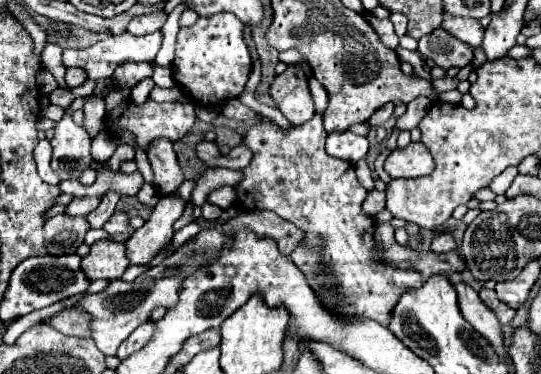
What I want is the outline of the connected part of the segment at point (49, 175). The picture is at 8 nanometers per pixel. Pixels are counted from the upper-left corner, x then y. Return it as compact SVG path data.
M47 138L39 140L33 156L35 156L37 172L43 178L43 182L47 182L47 184L59 184L59 176L55 176L55 172L49 166L49 162L51 162L51 144L49 144Z

